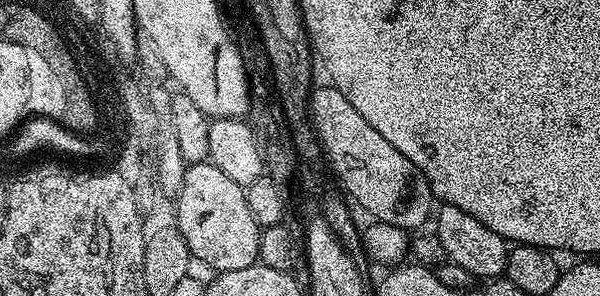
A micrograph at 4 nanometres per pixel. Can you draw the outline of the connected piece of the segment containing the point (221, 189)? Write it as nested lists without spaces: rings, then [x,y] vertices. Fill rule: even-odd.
[[[201,161],[198,165],[189,165],[185,171],[182,187],[175,194],[177,200],[177,221],[175,227],[187,239],[187,247],[194,258],[197,257],[205,265],[210,265],[217,273],[227,271],[243,271],[243,267],[258,264],[259,226],[251,219],[251,210],[247,207],[247,199],[242,185],[234,183],[228,175],[223,175],[219,167]]]

